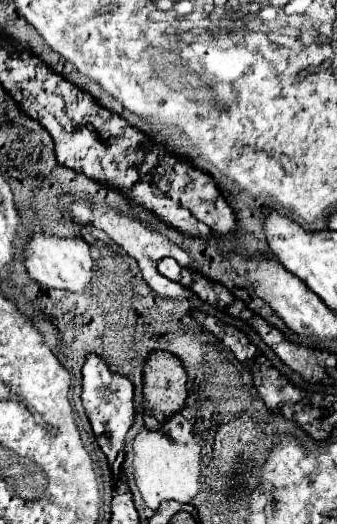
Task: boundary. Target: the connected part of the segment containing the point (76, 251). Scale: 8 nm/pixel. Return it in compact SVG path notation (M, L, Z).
M33 233L25 239L23 245L25 269L29 277L51 289L67 289L67 291L85 291L93 277L93 259L89 253L89 245L79 237L59 237Z

